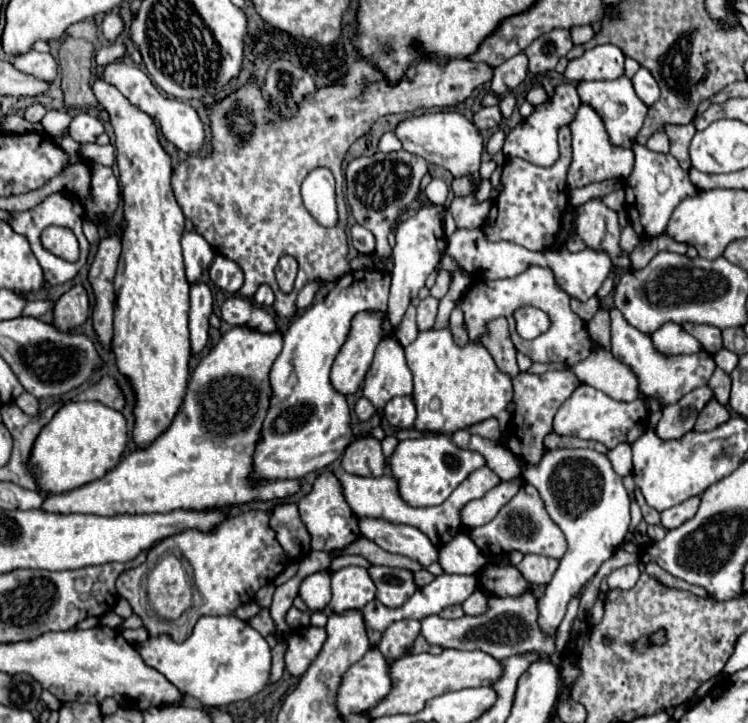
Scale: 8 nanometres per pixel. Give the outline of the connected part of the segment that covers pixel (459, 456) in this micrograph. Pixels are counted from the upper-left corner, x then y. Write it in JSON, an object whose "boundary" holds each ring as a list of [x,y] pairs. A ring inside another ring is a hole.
{"boundary":[[[421,436],[417,440],[403,440],[391,456],[391,474],[399,482],[399,494],[409,506],[439,506],[451,492],[477,468],[485,466],[479,452],[463,450],[451,442],[449,436]]]}

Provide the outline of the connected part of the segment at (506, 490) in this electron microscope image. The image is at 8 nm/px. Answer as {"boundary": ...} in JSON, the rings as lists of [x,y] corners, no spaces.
{"boundary":[[[515,480],[515,482],[501,482],[499,486],[495,486],[493,490],[489,490],[483,498],[479,500],[471,500],[463,512],[461,512],[461,520],[463,524],[469,528],[477,528],[477,526],[483,526],[483,524],[489,524],[499,508],[503,508],[503,504],[507,504],[519,490],[521,486],[521,480]]]}

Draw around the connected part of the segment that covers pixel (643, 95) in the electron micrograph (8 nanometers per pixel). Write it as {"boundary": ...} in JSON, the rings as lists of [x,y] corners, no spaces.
{"boundary":[[[639,68],[639,72],[633,76],[633,88],[647,106],[651,106],[659,98],[659,84],[651,76],[651,72],[647,72],[647,68]]]}

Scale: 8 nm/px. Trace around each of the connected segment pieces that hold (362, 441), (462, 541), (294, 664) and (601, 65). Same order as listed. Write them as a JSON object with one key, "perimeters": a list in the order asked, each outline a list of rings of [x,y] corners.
{"perimeters":[[[[369,436],[355,440],[343,454],[343,470],[357,476],[383,476],[385,458],[381,452],[381,442]]],[[[465,532],[439,548],[439,564],[447,574],[477,574],[485,562],[487,558]]],[[[303,628],[287,636],[287,652],[285,652],[285,668],[293,676],[303,676],[311,662],[317,658],[323,642],[325,628]]],[[[603,44],[587,50],[581,58],[569,62],[565,70],[567,80],[615,80],[625,72],[625,56],[613,44]]]]}

